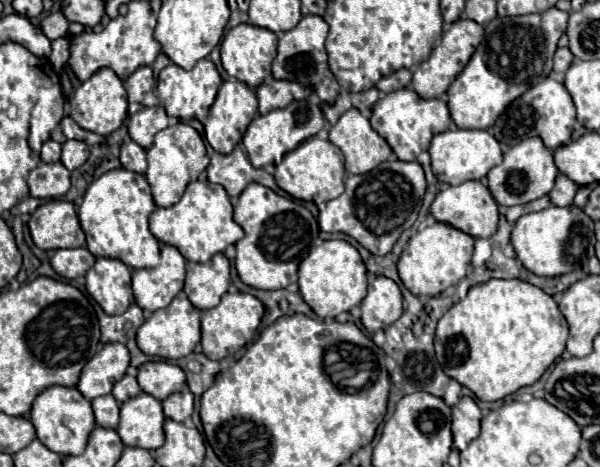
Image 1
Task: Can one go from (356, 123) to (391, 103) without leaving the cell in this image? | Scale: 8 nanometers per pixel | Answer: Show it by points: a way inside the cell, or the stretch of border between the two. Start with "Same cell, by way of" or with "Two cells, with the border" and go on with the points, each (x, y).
Two cells, with the border (370, 119), (372, 128), (390, 145), (390, 148), (393, 150), (393, 156)

